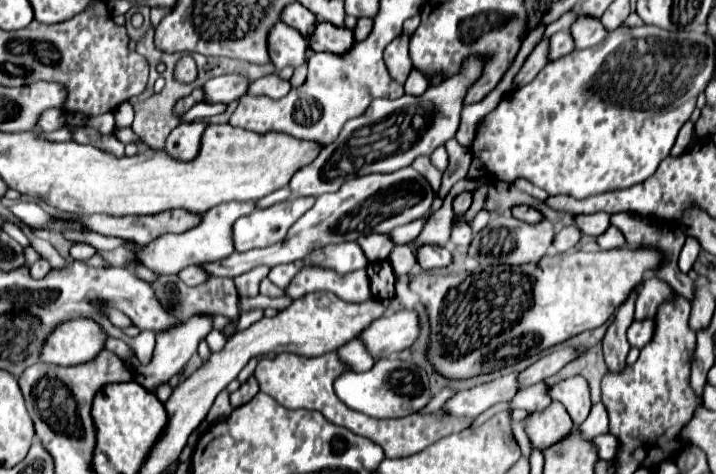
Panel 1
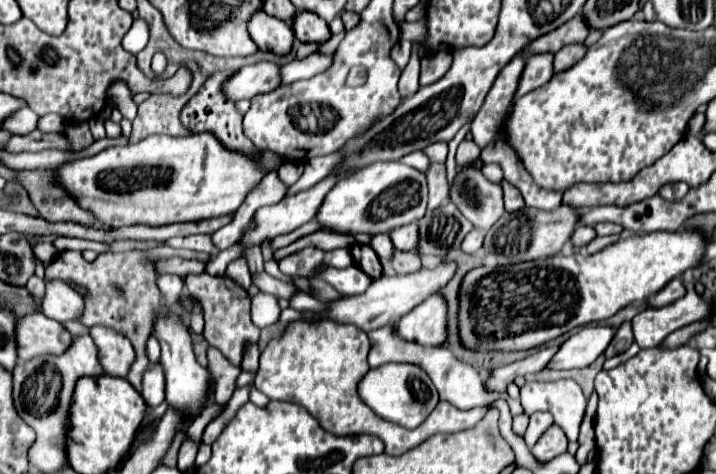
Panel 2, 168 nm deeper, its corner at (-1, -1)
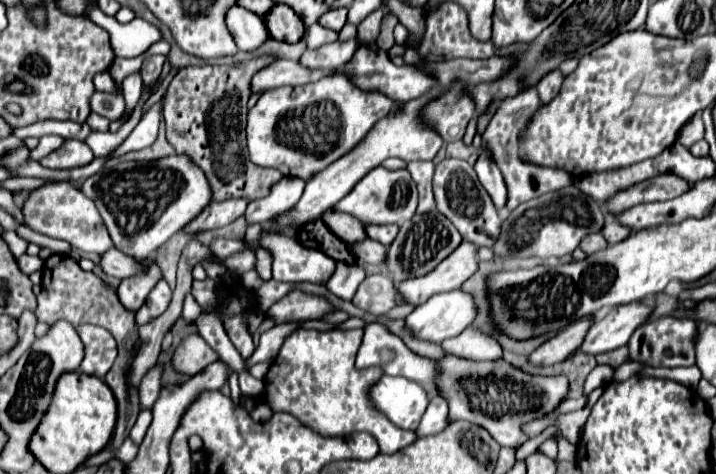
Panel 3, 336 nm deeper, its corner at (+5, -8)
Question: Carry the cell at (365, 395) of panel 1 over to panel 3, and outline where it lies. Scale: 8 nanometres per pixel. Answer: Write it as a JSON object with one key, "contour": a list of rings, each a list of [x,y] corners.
{"contour":[[[384,375],[372,387],[372,401],[396,427],[414,431],[428,407],[428,395],[420,385],[404,377]]]}

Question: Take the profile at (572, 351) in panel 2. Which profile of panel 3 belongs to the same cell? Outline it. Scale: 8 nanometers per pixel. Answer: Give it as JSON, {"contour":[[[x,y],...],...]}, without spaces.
{"contour":[[[644,301],[628,303],[612,309],[604,319],[596,321],[590,327],[580,351],[598,355],[598,353],[612,351],[626,345],[632,331],[650,317],[652,309],[654,307],[646,305]]]}

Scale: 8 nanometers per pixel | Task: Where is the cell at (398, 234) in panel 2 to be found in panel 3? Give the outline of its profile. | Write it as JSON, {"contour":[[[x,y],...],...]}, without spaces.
{"contour":[[[364,225],[364,229],[366,229],[366,235],[370,239],[380,241],[382,245],[390,245],[392,239],[398,233],[398,227],[396,225]]]}

